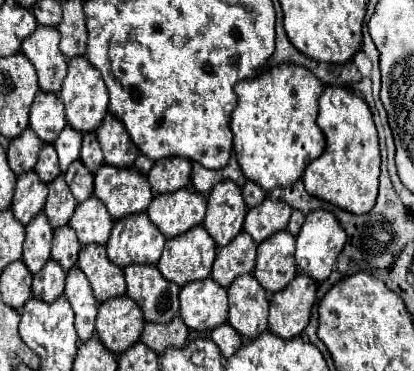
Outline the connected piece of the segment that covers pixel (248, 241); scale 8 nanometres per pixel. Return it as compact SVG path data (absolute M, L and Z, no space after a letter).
M241 231L229 245L217 251L211 277L221 287L229 287L235 277L253 273L255 257L257 257L257 243L251 239L249 233Z

